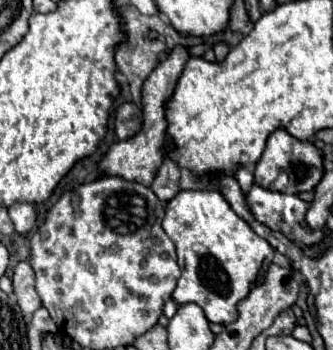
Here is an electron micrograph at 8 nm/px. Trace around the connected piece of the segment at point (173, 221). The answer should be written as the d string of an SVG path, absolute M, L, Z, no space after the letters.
M179 191L165 207L163 217L163 229L169 235L169 239L177 247L177 263L181 267L181 277L177 281L177 287L173 291L173 299L177 303L195 303L205 311L205 317L211 323L223 323L229 325L237 319L237 303L249 295L249 291L261 283L269 263L273 261L275 249L259 237L249 223L245 223L225 201L225 197L217 191Z

